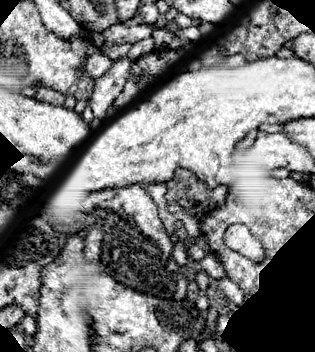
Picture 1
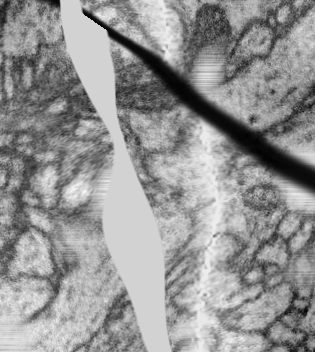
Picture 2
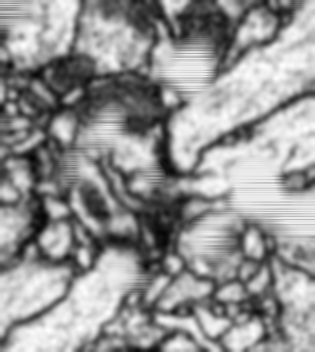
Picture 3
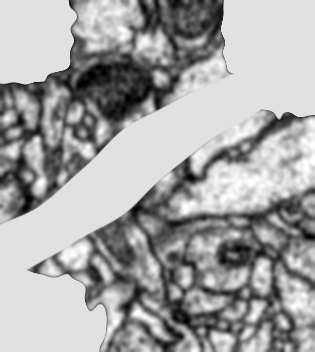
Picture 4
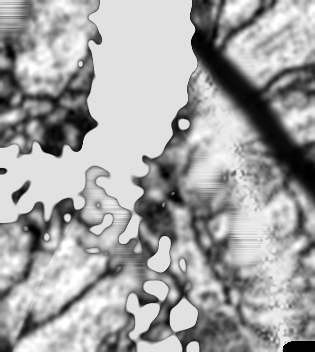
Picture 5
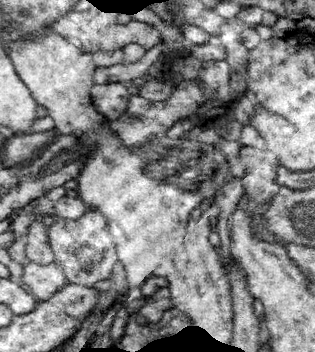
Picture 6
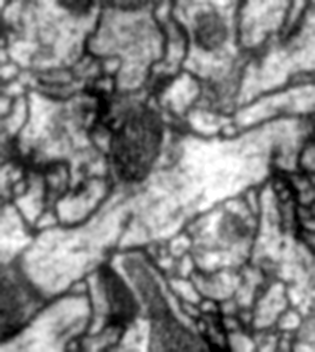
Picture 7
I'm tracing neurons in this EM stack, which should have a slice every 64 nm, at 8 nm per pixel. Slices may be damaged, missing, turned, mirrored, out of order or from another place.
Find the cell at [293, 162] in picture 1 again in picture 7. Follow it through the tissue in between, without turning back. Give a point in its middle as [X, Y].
[73, 208]

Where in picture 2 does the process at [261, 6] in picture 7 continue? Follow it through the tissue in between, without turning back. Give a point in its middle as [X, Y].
[258, 40]

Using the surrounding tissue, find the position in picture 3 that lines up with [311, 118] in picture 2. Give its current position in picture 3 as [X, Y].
[297, 114]

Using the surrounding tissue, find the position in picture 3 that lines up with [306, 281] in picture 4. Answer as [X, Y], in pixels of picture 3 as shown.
[297, 265]

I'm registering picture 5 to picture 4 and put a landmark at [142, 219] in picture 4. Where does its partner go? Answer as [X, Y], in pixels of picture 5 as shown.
[165, 166]

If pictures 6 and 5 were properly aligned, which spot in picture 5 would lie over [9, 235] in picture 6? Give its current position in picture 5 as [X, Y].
[246, 285]

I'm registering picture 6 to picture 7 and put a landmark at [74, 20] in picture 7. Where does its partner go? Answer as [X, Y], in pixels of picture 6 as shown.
[303, 106]

